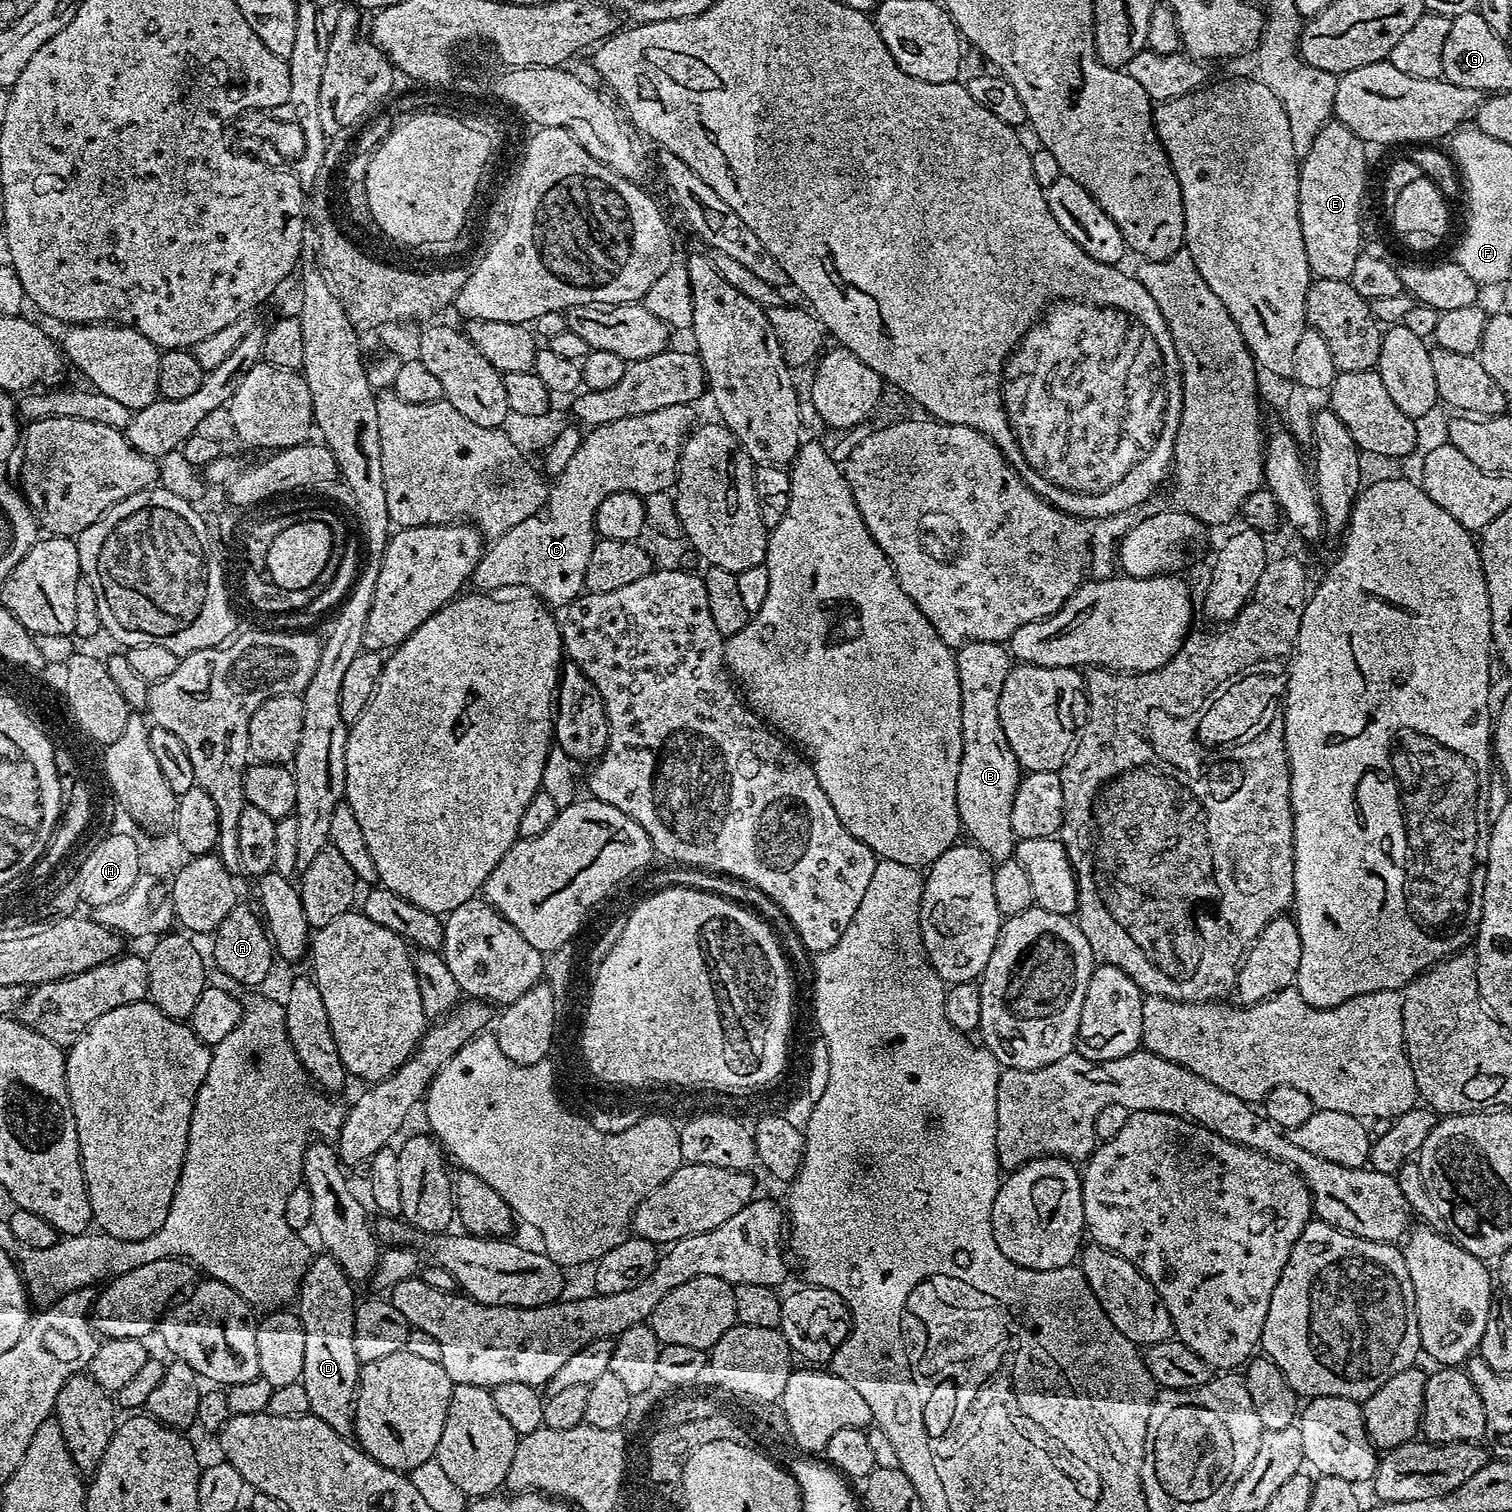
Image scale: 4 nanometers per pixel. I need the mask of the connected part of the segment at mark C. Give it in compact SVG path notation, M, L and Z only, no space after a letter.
M687 404L666 406L650 414L634 414L630 418L618 418L618 422L606 422L602 426L584 432L582 446L574 453L574 459L560 476L551 481L548 501L540 511L530 518L518 522L506 534L493 539L485 547L478 566L472 572L470 581L473 589L484 594L495 593L495 588L529 588L533 597L539 598L545 605L560 604L567 606L585 591L584 575L589 565L591 551L597 542L596 515L602 501L610 494L636 492L639 496L653 496L659 492L668 492L676 483L676 474L680 467L680 447L693 431L693 409Z

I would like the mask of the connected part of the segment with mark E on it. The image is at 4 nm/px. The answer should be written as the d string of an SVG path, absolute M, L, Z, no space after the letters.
M1329 122L1321 128L1310 150L1299 161L1298 218L1302 222L1302 240L1310 262L1312 275L1317 280L1346 280L1351 278L1354 262L1362 253L1360 239L1365 235L1360 225L1366 207L1364 187L1368 184L1368 152L1363 140L1354 130L1342 123Z

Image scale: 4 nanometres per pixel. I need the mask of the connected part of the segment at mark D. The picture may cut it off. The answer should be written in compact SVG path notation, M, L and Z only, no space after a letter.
M320 1254L308 1265L308 1270L300 1283L298 1293L298 1315L300 1325L306 1334L306 1362L302 1366L300 1383L304 1385L306 1395L310 1397L310 1413L322 1418L330 1430L340 1436L348 1436L353 1431L356 1419L356 1387L360 1384L361 1363L358 1354L354 1354L354 1318L358 1295L354 1289L354 1282L344 1273L342 1266L334 1262L334 1258L327 1254Z

